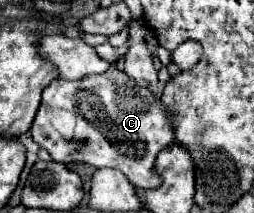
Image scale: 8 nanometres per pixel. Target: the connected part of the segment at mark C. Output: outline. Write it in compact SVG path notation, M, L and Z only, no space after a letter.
M114 63L106 73L84 77L82 81L62 81L54 79L42 93L42 103L36 113L36 119L32 123L32 139L44 147L50 157L58 163L88 163L98 169L110 167L122 171L136 187L140 189L156 189L162 185L162 177L158 177L158 171L154 169L156 155L168 147L174 141L174 115L162 105L162 99L158 99L148 89L142 89L132 93L128 89L128 77L124 71L120 71Z

